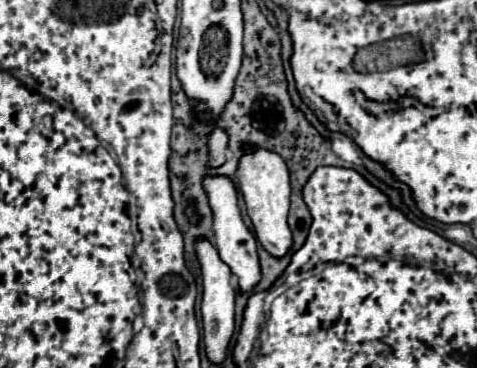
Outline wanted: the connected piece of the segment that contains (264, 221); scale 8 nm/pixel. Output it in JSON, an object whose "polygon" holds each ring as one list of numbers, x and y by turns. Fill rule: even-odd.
{"polygon":[[245,151,237,167,237,183,243,193,247,213,253,221,259,243,275,257,283,257,291,247,291,231,287,225,289,213,289,169,275,151]]}

